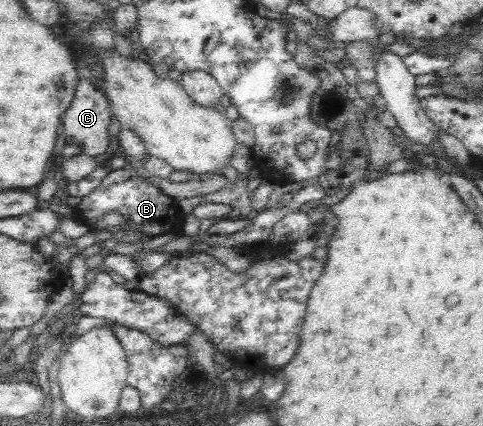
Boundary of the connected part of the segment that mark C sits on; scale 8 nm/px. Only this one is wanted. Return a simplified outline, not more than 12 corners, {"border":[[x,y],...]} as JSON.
{"border":[[83,75],[62,141],[96,158],[109,149],[106,95]]}

